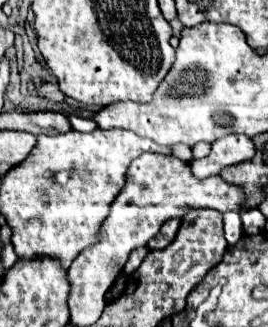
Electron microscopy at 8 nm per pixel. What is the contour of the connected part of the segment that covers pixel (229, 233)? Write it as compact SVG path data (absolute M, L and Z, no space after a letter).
M236 211L224 213L224 235L226 235L228 245L240 241L240 237L242 237L242 221L240 221L240 213L236 213Z

